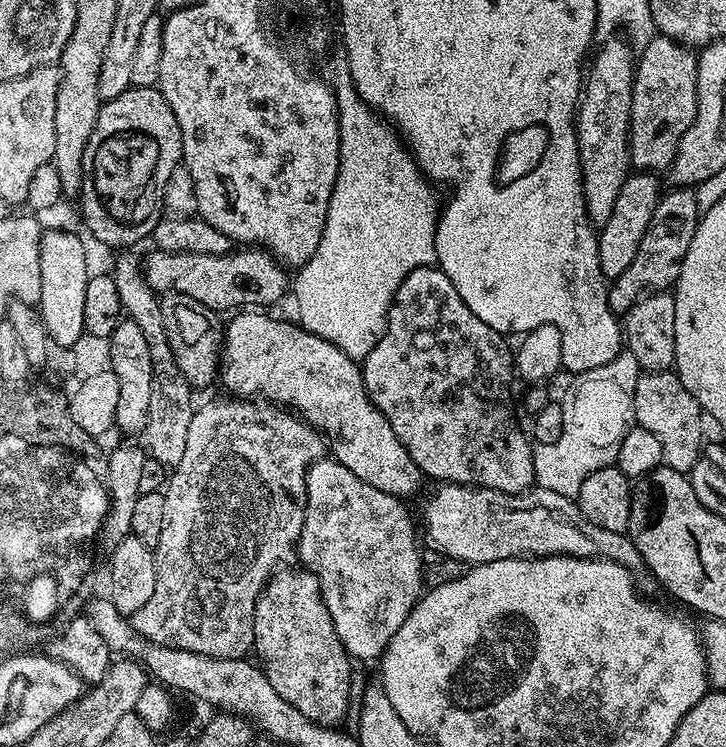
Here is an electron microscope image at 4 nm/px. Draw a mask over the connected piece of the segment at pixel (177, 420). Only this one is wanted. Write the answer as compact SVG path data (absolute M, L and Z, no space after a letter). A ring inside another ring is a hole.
M120 254L116 260L116 269L110 275L118 286L118 298L122 298L123 315L142 330L146 338L146 346L150 346L150 362L152 363L152 385L150 386L150 406L146 410L146 422L142 429L143 447L151 459L165 466L174 466L182 458L182 450L186 450L186 430L190 430L190 418L194 411L192 396L194 390L180 376L178 366L174 362L174 354L166 342L166 328L162 326L162 310L160 296L144 280L142 264L139 259Z

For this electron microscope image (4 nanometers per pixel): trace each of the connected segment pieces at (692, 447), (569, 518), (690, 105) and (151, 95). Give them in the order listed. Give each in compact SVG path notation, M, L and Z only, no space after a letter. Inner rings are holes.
M675 371L644 372L634 386L630 403L634 406L636 424L650 430L650 434L662 442L662 454L667 467L686 474L694 462L702 459L702 441L705 439L704 428L700 425L702 409L690 390L682 386Z
M441 483L437 488L440 489L424 504L424 532L428 535L429 542L442 555L449 556L452 560L465 560L465 565L475 566L527 556L583 556L613 560L633 574L645 571L644 560L630 537L622 532L602 530L602 526L594 526L594 522L581 514L573 497L554 494L554 490L539 486L526 492L517 492L515 496L493 488L473 488L467 484Z
M657 35L643 45L638 61L634 66L634 79L632 81L632 109L630 110L630 161L633 169L653 174L667 173L671 168L678 142L682 142L682 134L690 130L694 122L694 114L698 106L698 70L696 62L697 53L693 49L685 48L677 40L670 40L666 36Z
M135 86L131 88L127 88L125 92L122 94L118 94L118 98L114 98L113 100L105 100L101 103L100 113L98 114L98 122L94 122L94 134L90 134L90 142L86 142L86 150L82 154L82 182L80 183L80 194L78 197L78 203L80 203L80 216L84 219L84 224L88 227L88 232L93 236L94 239L97 240L100 244L105 244L108 248L120 248L116 250L124 250L127 244L136 244L139 240L147 241L149 237L151 237L152 232L156 229L156 223L162 219L162 205L164 202L164 187L166 186L166 182L170 179L170 174L174 174L174 170L176 168L181 167L182 157L184 154L184 147L182 146L182 134L180 133L180 127L178 126L178 118L174 114L174 110L170 110L170 102L166 102L166 98L162 93L160 93L159 87L153 86L150 88L137 88Z

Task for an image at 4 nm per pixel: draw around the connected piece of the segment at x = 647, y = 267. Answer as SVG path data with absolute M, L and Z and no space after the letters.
M676 186L671 190L673 192L667 191L661 195L656 204L654 218L650 218L650 226L642 237L642 243L638 245L634 262L630 262L630 266L621 276L615 277L609 283L608 304L617 314L628 313L643 296L671 289L680 276L686 250L690 250L690 242L694 242L694 230L700 221L702 209L692 188Z

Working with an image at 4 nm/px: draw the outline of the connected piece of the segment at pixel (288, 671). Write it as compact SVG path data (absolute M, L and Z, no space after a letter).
M303 567L277 571L265 584L254 606L254 656L262 665L266 678L288 703L312 723L335 728L345 723L352 696L352 664L348 652L342 645L332 625L330 614L320 597L318 578Z

